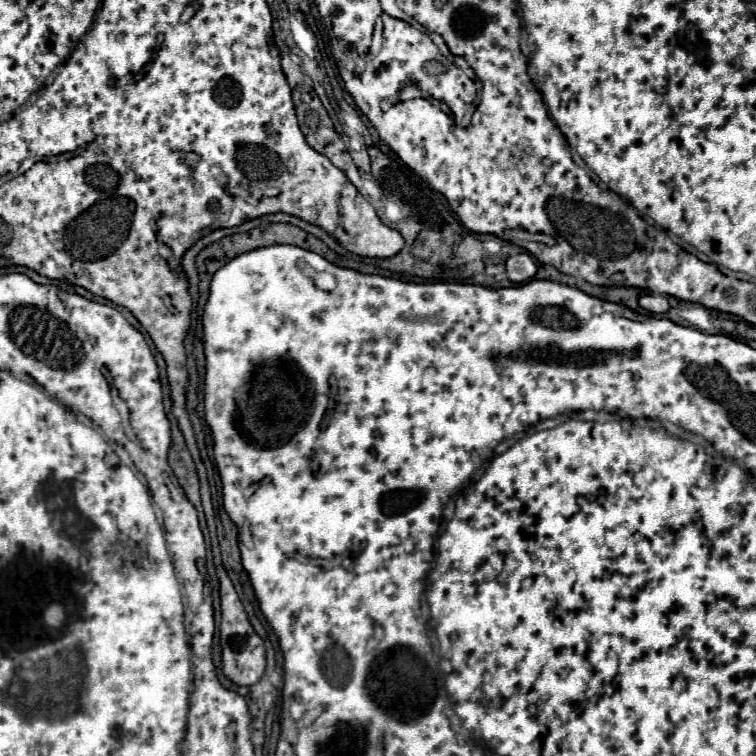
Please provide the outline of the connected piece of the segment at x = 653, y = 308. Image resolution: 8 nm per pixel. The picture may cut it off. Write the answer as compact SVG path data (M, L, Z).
M642 294L638 298L638 304L648 310L648 312L654 312L654 314L662 314L666 312L670 306L668 306L668 298L666 296L660 296L660 294Z

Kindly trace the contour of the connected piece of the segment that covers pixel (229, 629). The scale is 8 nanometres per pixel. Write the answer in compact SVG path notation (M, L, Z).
M220 580L220 608L222 608L222 620L220 620L220 644L222 644L222 672L224 676L238 684L238 686L252 686L260 680L266 658L264 658L264 642L256 636L252 624L246 618L246 612L238 600L238 594L230 580Z

